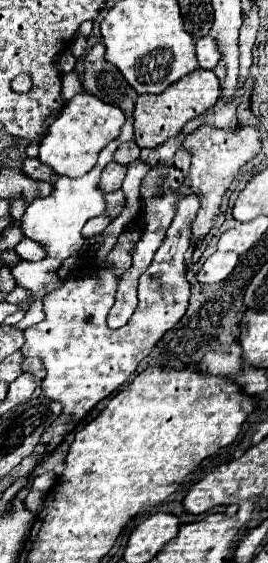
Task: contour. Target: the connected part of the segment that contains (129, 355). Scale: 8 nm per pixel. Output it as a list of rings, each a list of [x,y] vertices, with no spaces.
[[[192,194],[178,202],[176,218],[170,224],[162,246],[154,254],[148,270],[140,276],[138,308],[132,320],[120,330],[110,330],[106,324],[118,282],[118,276],[112,274],[106,260],[88,258],[92,268],[86,268],[82,276],[68,278],[64,288],[44,298],[46,320],[24,330],[26,344],[22,354],[38,356],[44,362],[46,378],[42,380],[42,392],[60,402],[64,414],[80,420],[100,400],[124,386],[164,332],[184,316],[190,298],[190,284],[184,276],[184,254],[190,248],[190,226],[198,206],[198,198]]]

